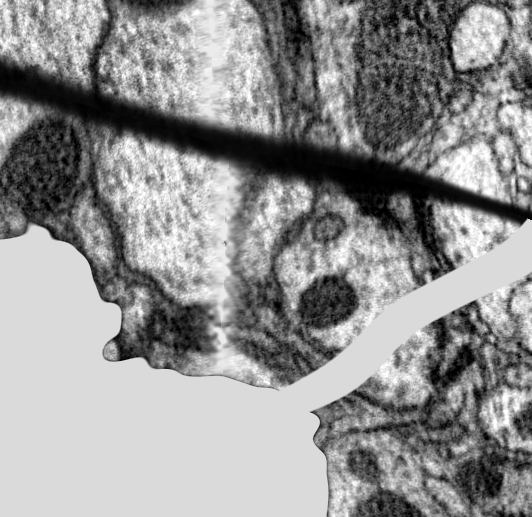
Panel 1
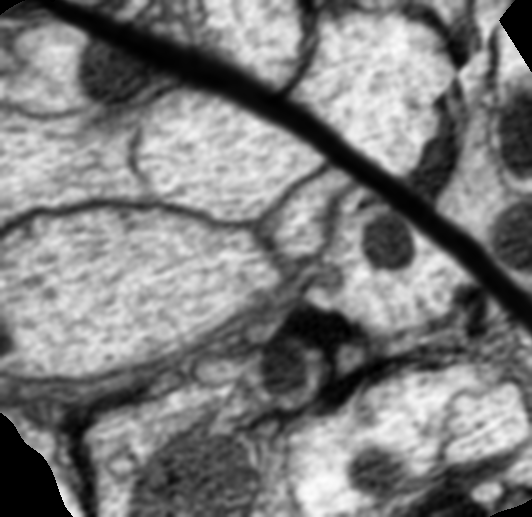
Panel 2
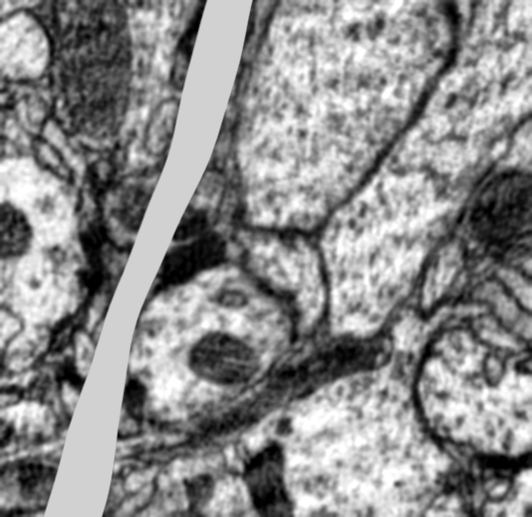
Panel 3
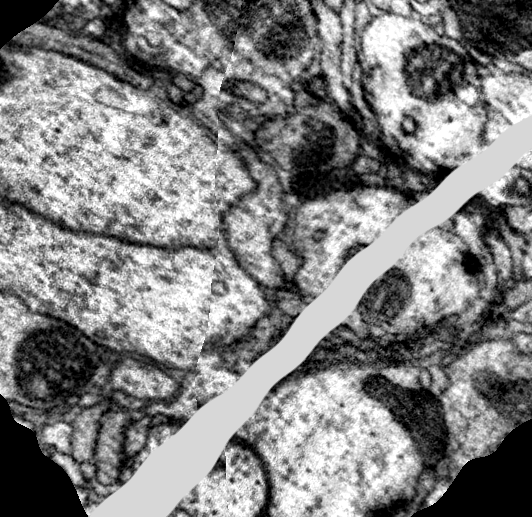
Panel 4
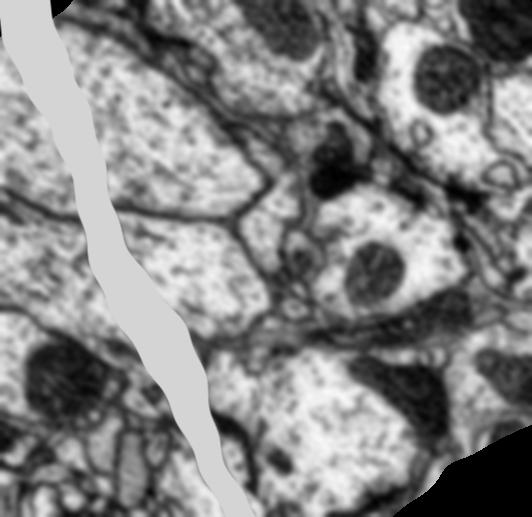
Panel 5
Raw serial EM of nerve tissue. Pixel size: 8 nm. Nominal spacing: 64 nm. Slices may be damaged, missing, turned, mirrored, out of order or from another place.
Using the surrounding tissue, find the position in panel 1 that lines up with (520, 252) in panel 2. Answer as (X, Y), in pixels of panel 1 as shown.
(396, 513)

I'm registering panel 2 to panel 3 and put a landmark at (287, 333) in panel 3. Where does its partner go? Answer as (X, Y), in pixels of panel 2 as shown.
(352, 188)

